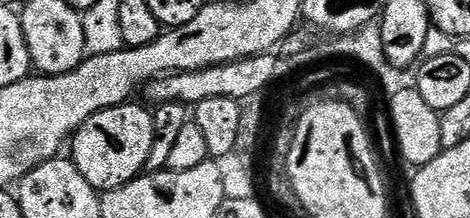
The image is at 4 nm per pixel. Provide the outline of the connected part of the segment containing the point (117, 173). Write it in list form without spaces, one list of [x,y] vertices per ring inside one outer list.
[[[129,101],[111,107],[105,111],[94,113],[76,130],[76,134],[70,140],[70,158],[72,163],[90,181],[90,185],[98,192],[113,191],[119,187],[124,187],[130,180],[140,178],[142,172],[147,168],[150,149],[154,145],[154,121],[152,111],[147,106],[139,107],[136,101]]]

